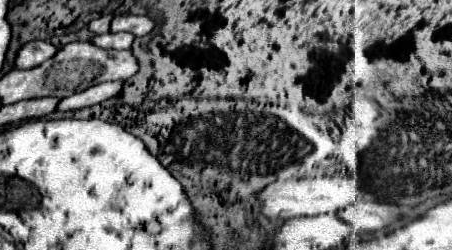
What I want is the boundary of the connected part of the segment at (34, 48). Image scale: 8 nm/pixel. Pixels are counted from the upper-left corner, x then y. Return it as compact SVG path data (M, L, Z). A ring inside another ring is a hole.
M31 41L21 47L17 53L17 69L33 69L35 65L41 65L43 61L55 57L59 49L51 41Z

